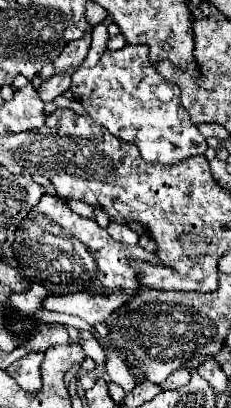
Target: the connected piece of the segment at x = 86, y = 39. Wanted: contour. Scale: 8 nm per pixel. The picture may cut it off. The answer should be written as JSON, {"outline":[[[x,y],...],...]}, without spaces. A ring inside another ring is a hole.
{"outline":[[[86,31],[82,39],[70,41],[70,43],[62,49],[62,53],[58,55],[58,59],[54,61],[56,73],[58,73],[58,71],[64,71],[64,69],[68,69],[68,67],[72,67],[72,65],[80,65],[80,63],[84,61],[84,57],[86,57],[86,51],[90,49],[90,41],[92,41],[92,33],[90,33],[90,31]]]}

